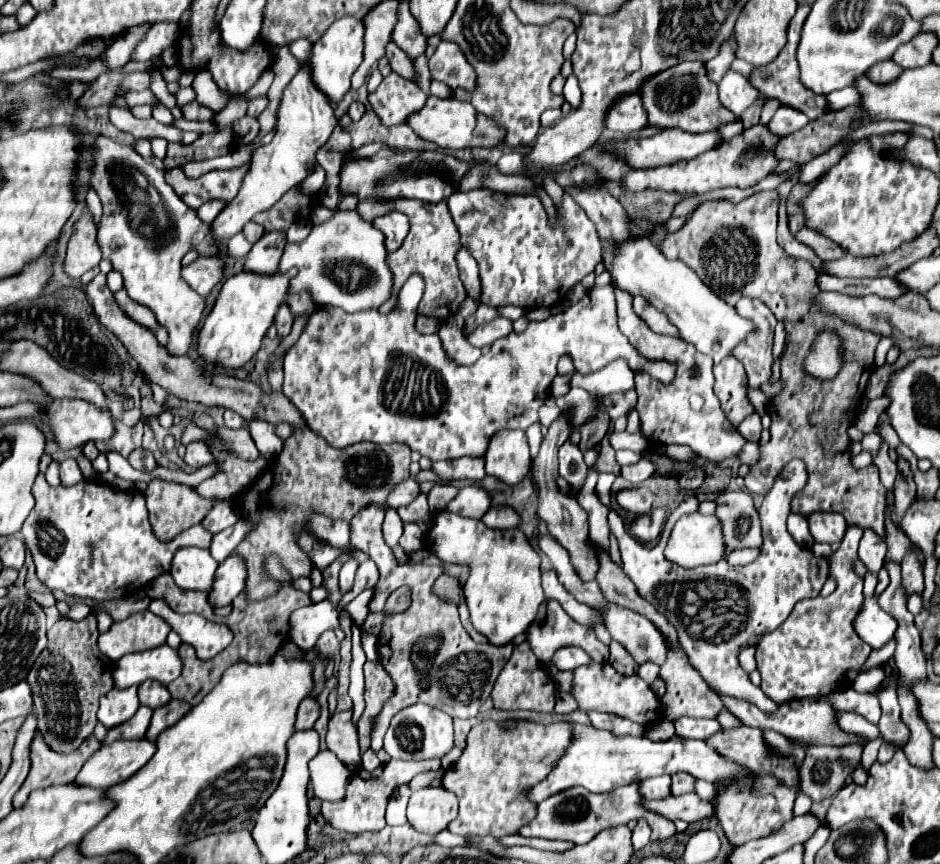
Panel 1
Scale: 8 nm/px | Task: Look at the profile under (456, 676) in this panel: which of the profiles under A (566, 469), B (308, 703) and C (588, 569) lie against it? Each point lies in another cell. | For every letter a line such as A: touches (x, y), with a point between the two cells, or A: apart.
A: apart
B: apart
C: apart

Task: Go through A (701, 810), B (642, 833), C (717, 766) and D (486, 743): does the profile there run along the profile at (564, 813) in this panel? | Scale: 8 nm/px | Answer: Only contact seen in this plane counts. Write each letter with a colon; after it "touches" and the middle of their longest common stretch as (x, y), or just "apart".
A: touches (657, 812)
B: touches (648, 826)
C: touches (588, 790)
D: touches (531, 820)

